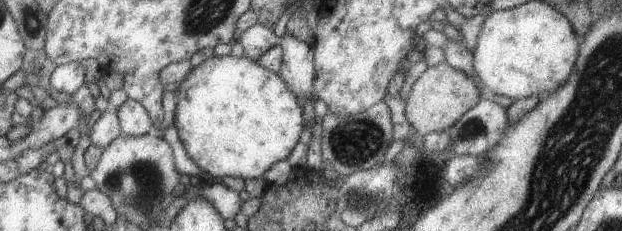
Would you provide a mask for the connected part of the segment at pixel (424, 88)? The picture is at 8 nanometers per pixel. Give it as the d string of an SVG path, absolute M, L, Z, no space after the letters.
M445 60L428 67L414 80L408 98L404 101L405 117L411 128L422 137L428 133L446 131L464 112L481 98L474 81L459 70L454 70Z

